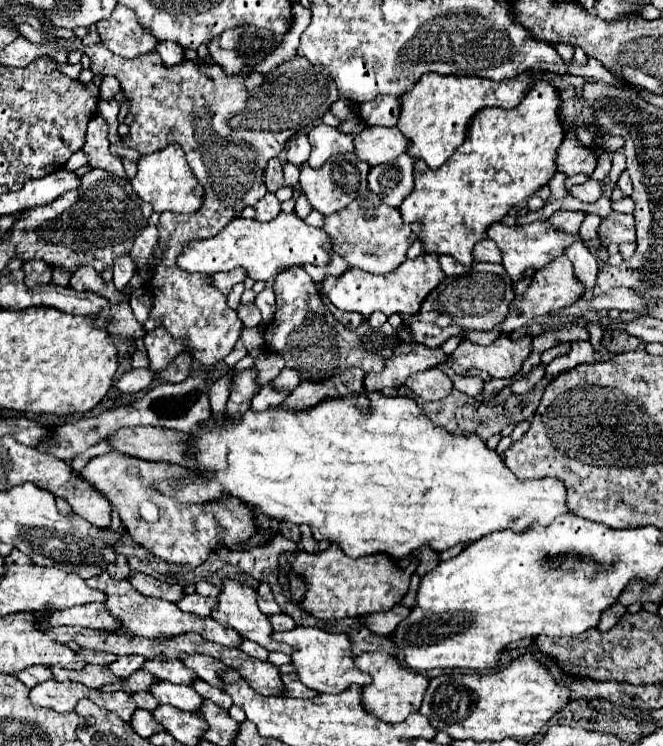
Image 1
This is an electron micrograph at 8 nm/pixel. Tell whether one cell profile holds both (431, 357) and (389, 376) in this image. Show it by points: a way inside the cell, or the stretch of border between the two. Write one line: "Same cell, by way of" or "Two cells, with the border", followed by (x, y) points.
Same cell, by way of (419, 361)

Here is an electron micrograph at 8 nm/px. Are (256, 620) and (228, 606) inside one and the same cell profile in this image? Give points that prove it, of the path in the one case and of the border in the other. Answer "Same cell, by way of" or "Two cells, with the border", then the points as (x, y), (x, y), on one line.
Same cell, by way of (242, 610)

